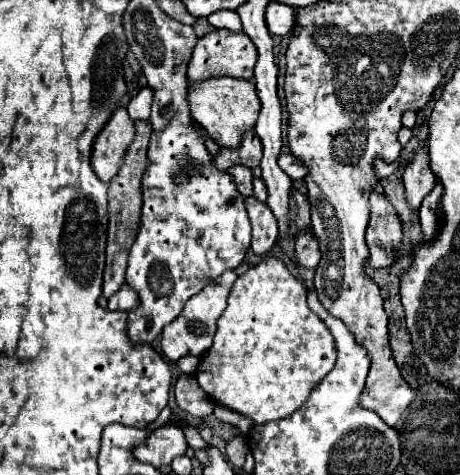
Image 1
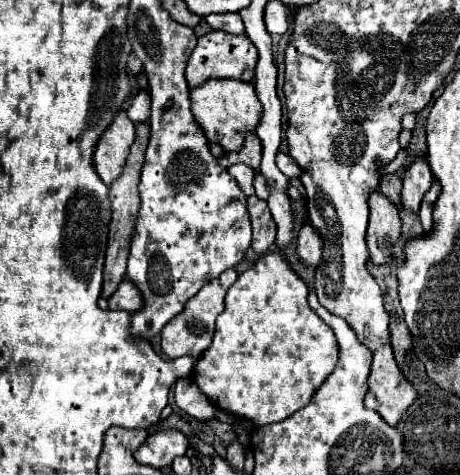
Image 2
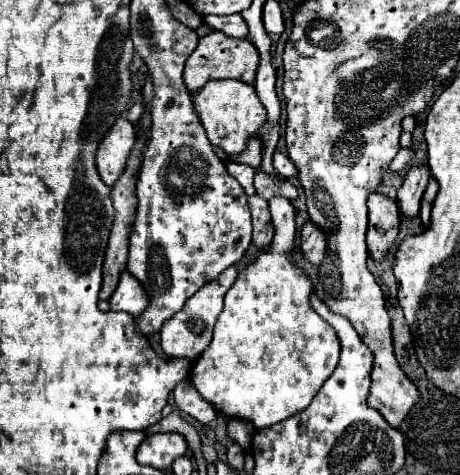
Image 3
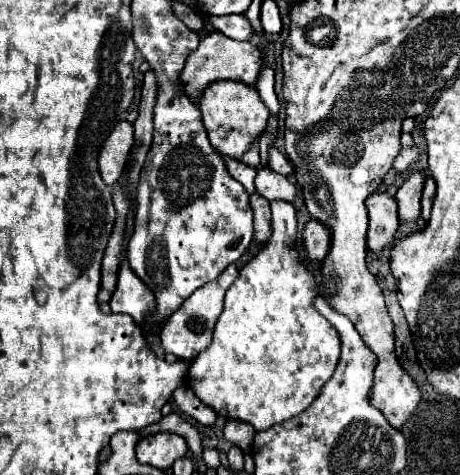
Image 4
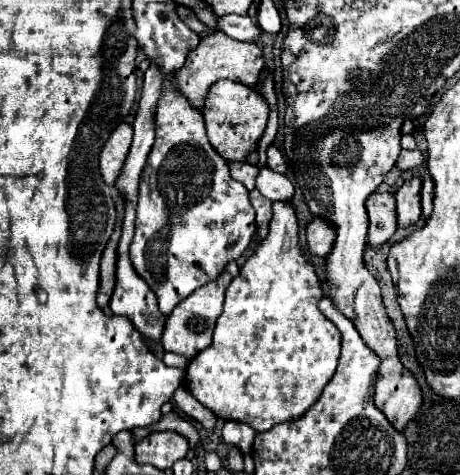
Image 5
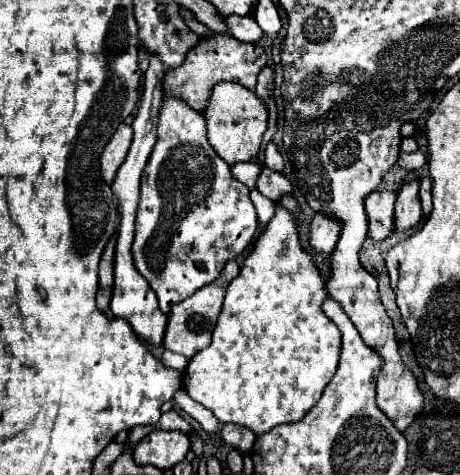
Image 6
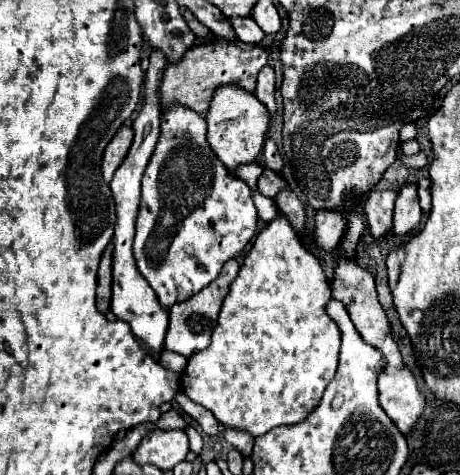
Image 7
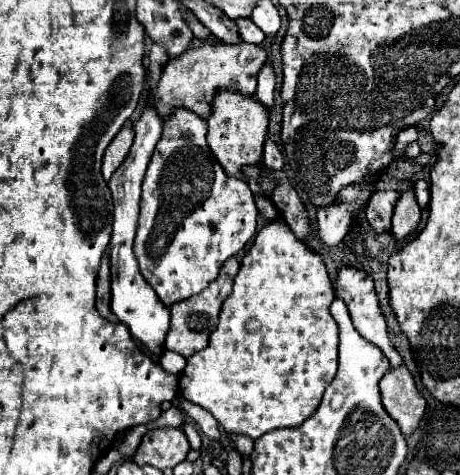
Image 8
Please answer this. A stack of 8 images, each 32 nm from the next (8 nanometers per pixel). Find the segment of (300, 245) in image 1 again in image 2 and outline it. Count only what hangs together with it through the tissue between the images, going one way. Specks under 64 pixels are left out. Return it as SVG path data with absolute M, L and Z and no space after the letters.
M304 224L298 234L298 256L302 262L306 262L310 266L318 266L322 260L320 236L316 236L316 232L312 232L310 224Z

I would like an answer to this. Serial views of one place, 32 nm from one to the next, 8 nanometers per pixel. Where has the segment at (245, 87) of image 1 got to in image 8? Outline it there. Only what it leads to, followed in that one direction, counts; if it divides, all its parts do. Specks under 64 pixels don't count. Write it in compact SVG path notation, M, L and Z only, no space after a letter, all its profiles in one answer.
M222 90L216 96L214 112L208 122L208 146L224 172L238 180L246 180L242 174L244 166L260 166L262 148L268 132L268 110L256 102L252 96L238 96L236 92Z

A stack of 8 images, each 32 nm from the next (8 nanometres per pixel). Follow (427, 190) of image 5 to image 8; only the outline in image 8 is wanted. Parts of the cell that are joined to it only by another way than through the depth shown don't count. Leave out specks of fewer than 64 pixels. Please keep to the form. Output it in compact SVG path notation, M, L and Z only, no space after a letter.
M418 180L418 182L414 184L414 194L416 194L418 204L420 204L420 206L426 206L428 200L430 200L430 186L428 186L428 182Z

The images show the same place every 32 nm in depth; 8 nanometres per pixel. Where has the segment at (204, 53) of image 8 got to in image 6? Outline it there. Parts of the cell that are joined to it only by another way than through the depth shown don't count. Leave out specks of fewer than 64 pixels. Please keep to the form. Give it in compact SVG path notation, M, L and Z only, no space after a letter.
M214 34L210 38L200 40L196 48L192 48L186 54L184 64L166 70L162 90L164 90L164 96L176 96L184 100L190 108L204 112L204 108L208 106L208 98L212 94L212 88L218 82L238 82L244 88L254 90L256 76L264 66L266 66L266 52L262 50L262 46L238 42L224 34Z

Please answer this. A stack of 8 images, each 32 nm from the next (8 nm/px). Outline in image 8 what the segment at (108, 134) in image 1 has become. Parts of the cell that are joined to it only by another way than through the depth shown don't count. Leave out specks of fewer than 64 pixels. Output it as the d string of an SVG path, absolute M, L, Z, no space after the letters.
M124 126L116 138L110 142L110 146L104 152L104 160L102 160L102 176L108 182L110 176L120 168L120 164L126 160L130 146L134 142L134 130L130 126Z

